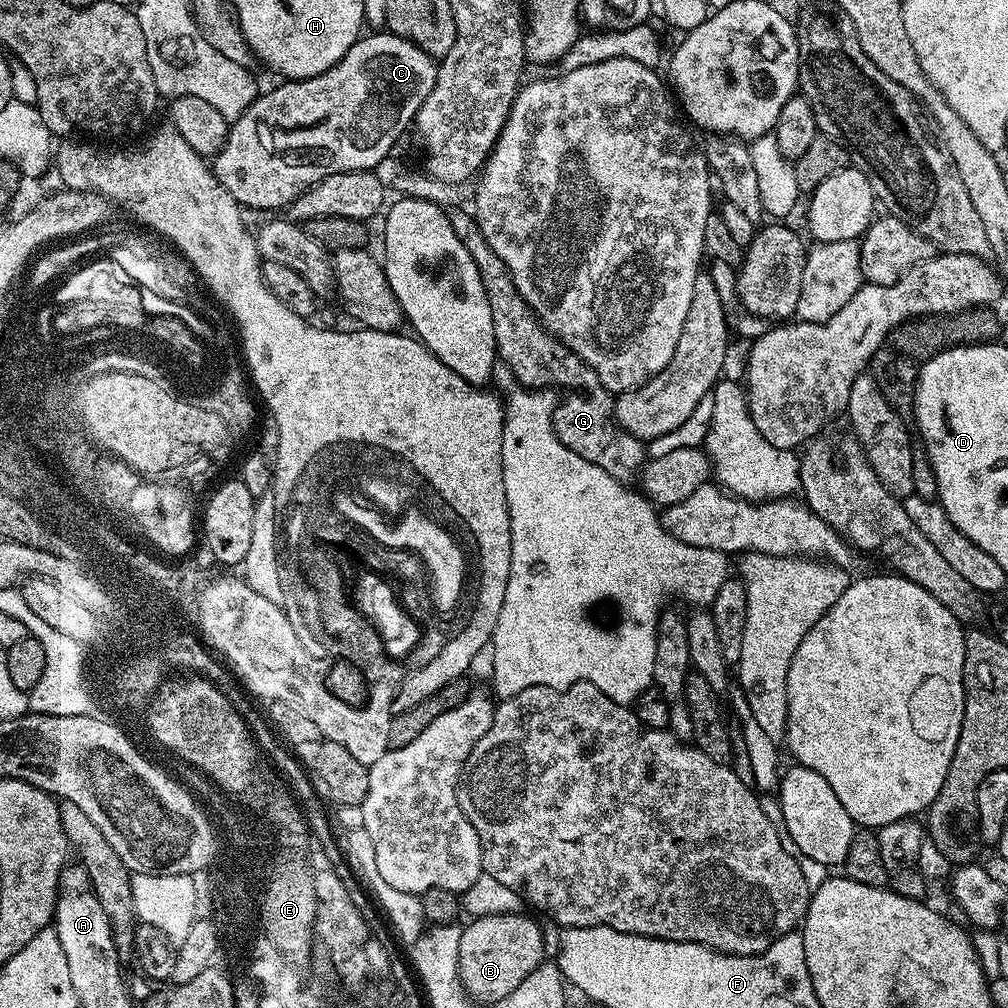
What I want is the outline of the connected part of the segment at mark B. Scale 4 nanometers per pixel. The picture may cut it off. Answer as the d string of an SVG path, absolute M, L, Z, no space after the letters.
M520 912L469 919L463 925L458 942L458 974L460 985L473 1000L491 1006L514 994L538 965L545 963L544 932Z

